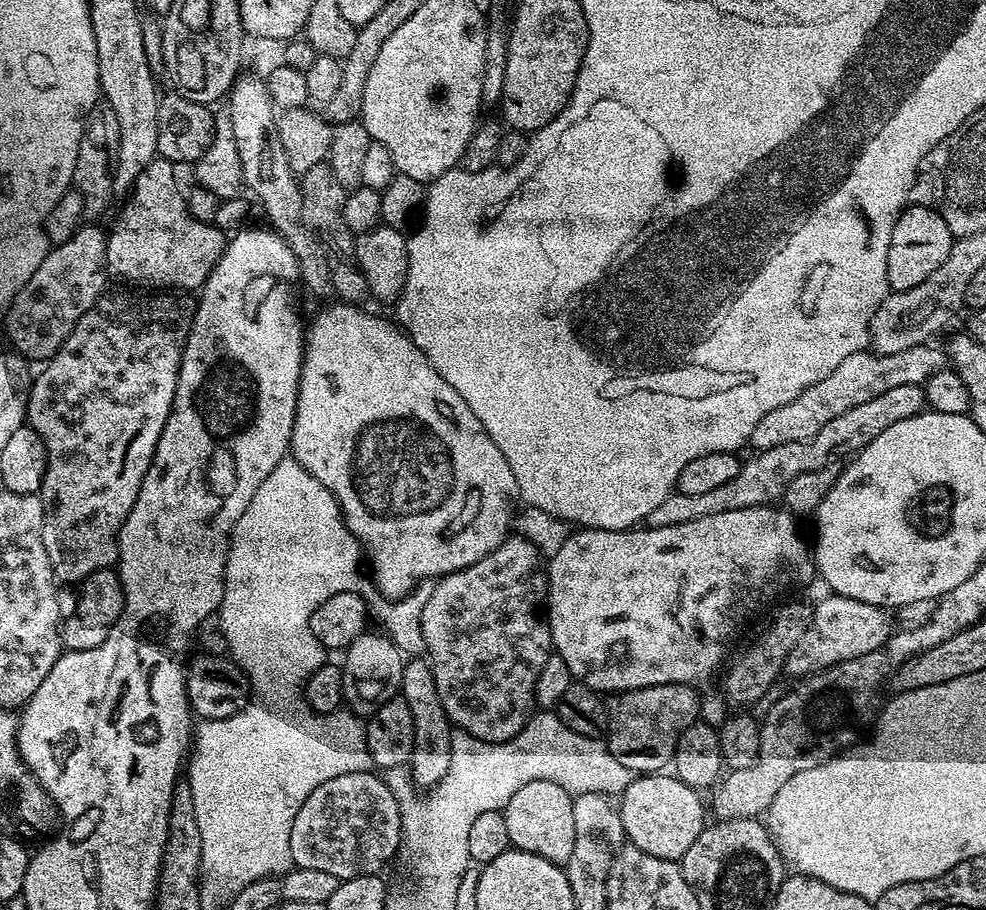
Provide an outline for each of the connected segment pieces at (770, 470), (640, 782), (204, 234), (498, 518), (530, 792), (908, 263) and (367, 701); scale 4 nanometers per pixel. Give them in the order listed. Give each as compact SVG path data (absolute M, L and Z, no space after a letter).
M921 385L894 386L886 390L886 394L878 394L878 398L870 398L870 402L862 402L862 406L846 410L846 414L838 414L838 418L826 422L826 426L822 426L822 430L818 430L814 438L802 442L786 442L782 446L757 451L752 454L756 456L741 463L738 475L723 486L717 486L706 494L673 492L671 496L667 496L666 502L662 502L662 506L658 506L658 510L653 510L648 515L647 527L678 526L678 522L694 522L694 518L710 518L710 514L726 514L726 510L746 510L763 504L771 505L783 497L790 482L800 474L826 466L835 456L844 458L859 452L870 442L874 442L874 438L878 438L882 430L890 430L894 422L914 418L919 412L925 411L925 408L924 389Z
M675 774L637 775L618 800L627 843L646 850L646 854L654 854L654 858L679 862L706 826L706 804L700 801L700 796L697 789L686 786Z
M159 158L150 162L142 174L133 182L128 201L116 220L116 225L107 233L106 262L107 275L120 280L129 280L132 286L147 286L152 290L199 290L204 287L209 274L220 261L226 247L226 236L216 229L215 223L203 224L194 218L188 209L185 193L180 192L176 181L177 165Z
M335 303L322 309L310 320L310 327L306 332L304 365L300 375L290 455L306 470L310 470L310 474L314 474L314 478L318 478L318 482L322 482L322 486L330 490L330 494L334 494L338 506L344 511L346 526L360 544L367 563L368 560L372 563L371 583L374 588L376 584L381 597L394 601L401 599L402 594L411 592L418 582L428 582L457 572L470 566L472 561L486 558L486 554L493 552L511 529L508 527L512 524L512 511L516 508L516 500L518 501L518 482L514 478L512 464L504 459L504 449L496 445L494 438L490 438L486 425L470 406L466 406L456 385L451 384L440 371L434 370L434 366L430 366L426 354L416 351L416 341L409 338L407 331L399 323L391 319L383 320L372 312L363 312L363 307L354 304Z
M534 781L524 786L510 799L504 808L506 831L510 834L510 845L513 849L538 854L538 858L546 858L552 864L567 865L570 853L574 851L574 806L572 795L550 781Z
M909 203L897 215L896 223L891 225L888 237L888 261L886 274L891 291L910 290L910 286L918 286L918 282L926 282L942 262L950 254L953 242L952 231L946 222L933 210L921 204Z
M365 630L343 653L344 704L354 711L361 712L364 718L377 712L383 704L393 699L400 691L402 670L406 663L405 653L401 652L392 637L379 631Z

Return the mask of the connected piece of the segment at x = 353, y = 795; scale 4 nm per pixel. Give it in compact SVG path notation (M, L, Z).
M369 770L367 772L355 772L354 774L338 774L338 778L330 778L330 782L322 782L322 786L318 786L318 790L314 790L310 794L310 798L306 798L306 802L302 802L302 810L298 810L298 815L294 818L294 826L290 830L290 854L292 855L293 865L297 868L309 868L310 870L323 870L325 873L334 874L334 877L338 880L349 880L350 878L358 878L359 876L374 876L383 873L384 867L391 862L392 859L397 859L398 853L402 848L402 814L400 813L400 803L398 798L394 798L394 794L390 790L390 786L386 781L384 781L383 775L377 774L375 776L375 771Z

